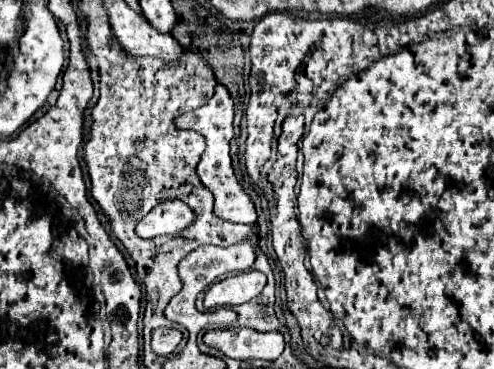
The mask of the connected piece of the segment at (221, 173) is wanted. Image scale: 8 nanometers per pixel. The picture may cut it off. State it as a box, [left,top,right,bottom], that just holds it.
[175,84,243,194]

